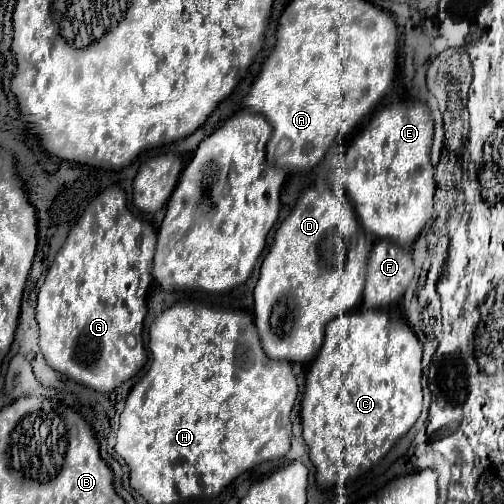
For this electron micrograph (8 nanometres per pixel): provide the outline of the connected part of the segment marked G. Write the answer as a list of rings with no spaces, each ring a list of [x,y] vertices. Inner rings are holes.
[[[119,187],[105,189],[87,205],[83,217],[71,227],[69,237],[49,267],[45,283],[37,295],[39,345],[47,363],[55,371],[95,391],[113,391],[143,369],[147,363],[147,353],[141,331],[147,313],[145,301],[151,287],[151,259],[155,253],[155,241],[155,227],[137,219],[127,209],[125,193]]]

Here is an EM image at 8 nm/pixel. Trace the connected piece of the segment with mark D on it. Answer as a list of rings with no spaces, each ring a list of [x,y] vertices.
[[[309,189],[305,191],[295,209],[291,211],[291,215],[281,223],[281,227],[277,229],[275,233],[275,241],[273,241],[273,247],[269,249],[269,253],[265,255],[263,259],[263,265],[261,265],[261,275],[259,275],[259,281],[255,285],[255,325],[257,325],[257,331],[259,331],[259,337],[261,337],[261,343],[263,343],[263,351],[271,357],[271,359],[287,359],[287,361],[293,361],[293,363],[309,363],[317,357],[319,349],[321,349],[321,343],[325,339],[325,327],[339,315],[351,311],[357,307],[359,299],[361,299],[361,291],[363,291],[363,285],[365,285],[365,267],[367,267],[367,255],[369,255],[369,247],[367,247],[367,239],[361,231],[361,225],[357,223],[357,217],[355,217],[355,211],[351,207],[351,203],[345,199],[345,197],[339,197],[335,195],[331,189]]]

